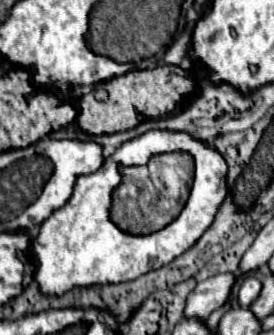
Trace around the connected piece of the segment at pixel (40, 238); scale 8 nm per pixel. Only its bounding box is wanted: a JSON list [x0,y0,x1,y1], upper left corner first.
[32,129,228,295]

